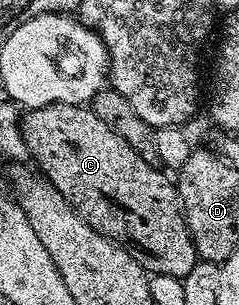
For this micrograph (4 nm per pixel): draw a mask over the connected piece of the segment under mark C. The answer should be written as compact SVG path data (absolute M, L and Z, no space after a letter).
M51 103L45 107L33 107L21 114L20 132L30 159L37 163L35 166L39 174L55 185L56 191L62 193L73 211L79 213L99 235L139 252L137 259L150 275L170 275L183 279L193 274L198 256L188 233L175 182L167 179L157 164L142 161L131 145L122 141L122 137L118 137L118 133L114 133L114 129L110 129L110 125L106 125L106 121L102 121L102 117L98 117L91 106Z

